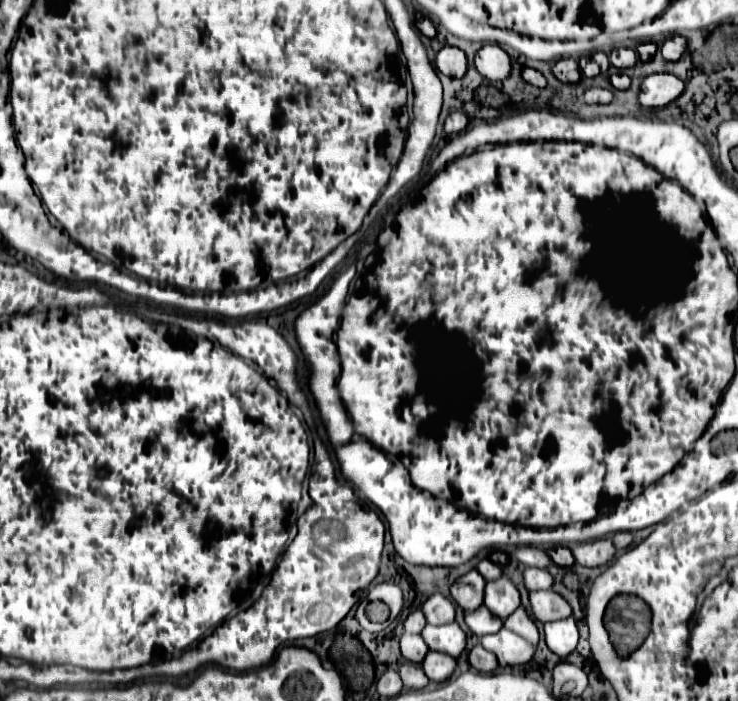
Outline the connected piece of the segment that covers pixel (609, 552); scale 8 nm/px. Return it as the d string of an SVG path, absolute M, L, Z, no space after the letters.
M599 538L599 540L589 540L577 544L573 550L575 560L581 566L603 566L615 556L615 546L611 538Z

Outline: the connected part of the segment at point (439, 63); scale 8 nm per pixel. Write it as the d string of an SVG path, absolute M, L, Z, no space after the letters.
M443 46L435 56L435 66L439 72L451 78L461 78L467 70L467 58L465 52L453 46Z

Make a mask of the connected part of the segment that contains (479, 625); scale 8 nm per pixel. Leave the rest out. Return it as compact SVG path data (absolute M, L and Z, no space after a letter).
M479 606L477 610L465 612L465 622L471 628L471 632L477 636L499 632L503 628L503 620L497 618L495 614L491 614L485 606Z

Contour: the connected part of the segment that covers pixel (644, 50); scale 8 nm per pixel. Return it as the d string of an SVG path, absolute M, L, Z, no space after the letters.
M642 43L636 47L636 53L640 61L650 60L657 52L658 46L654 43Z

